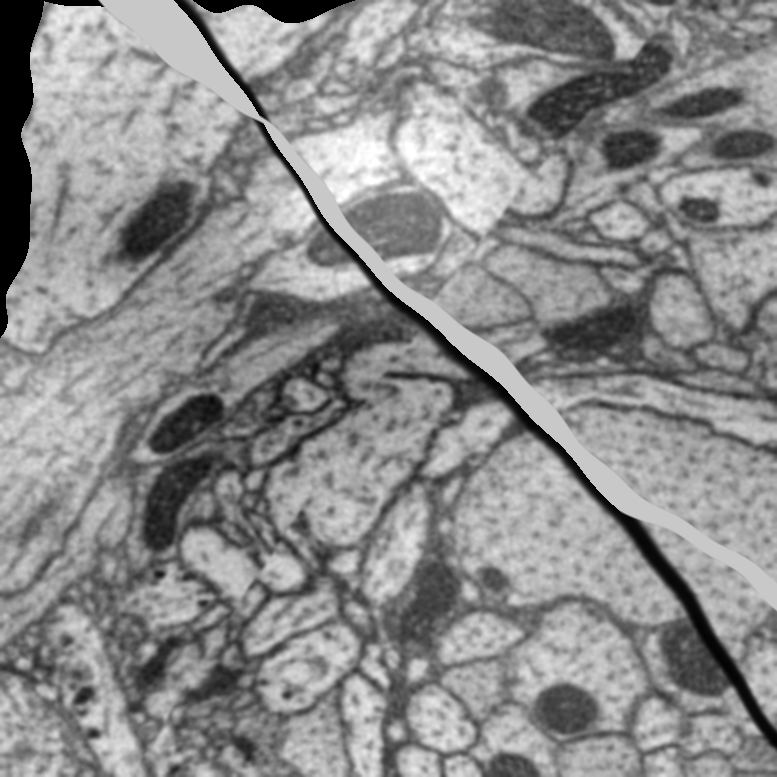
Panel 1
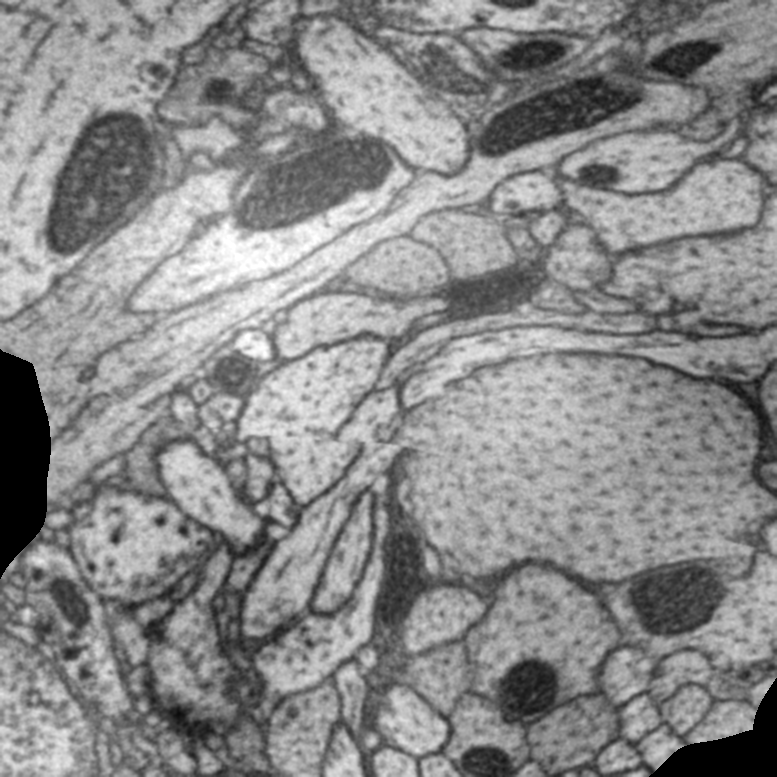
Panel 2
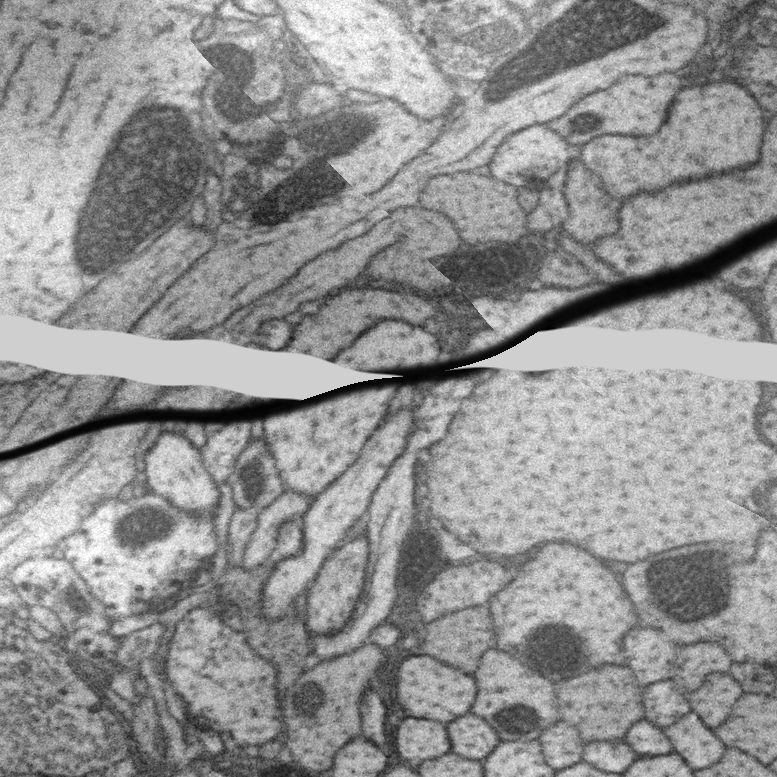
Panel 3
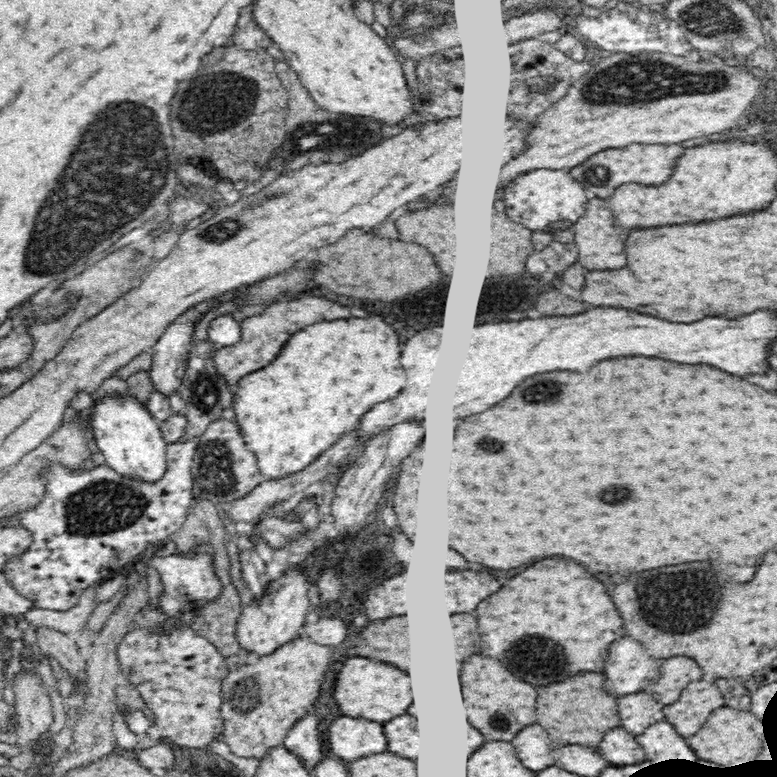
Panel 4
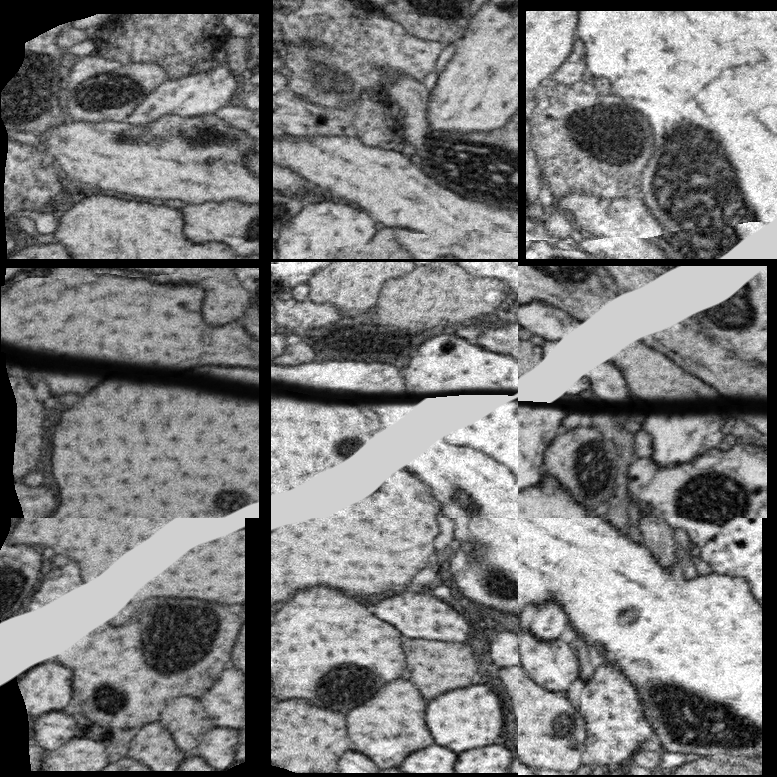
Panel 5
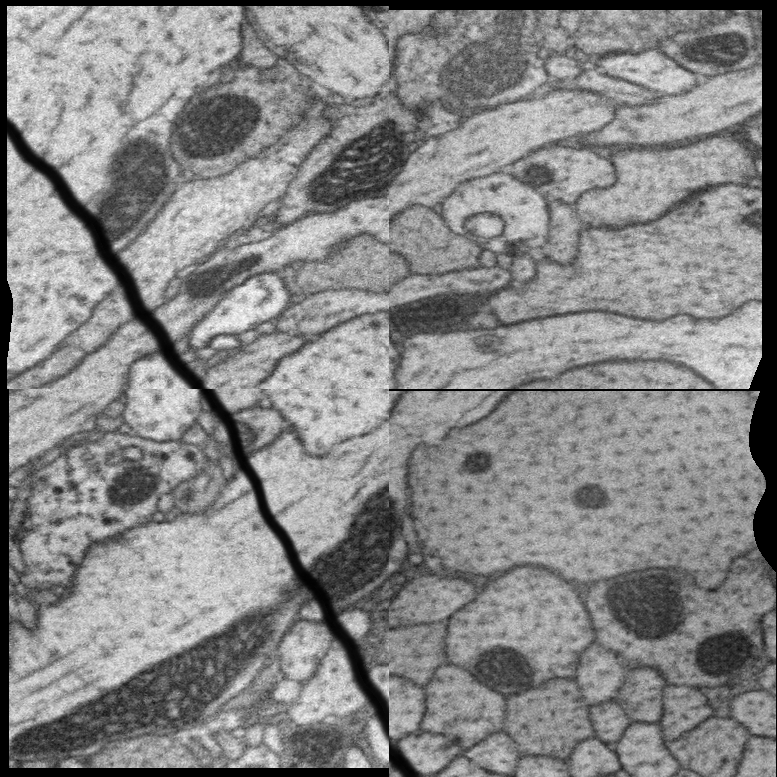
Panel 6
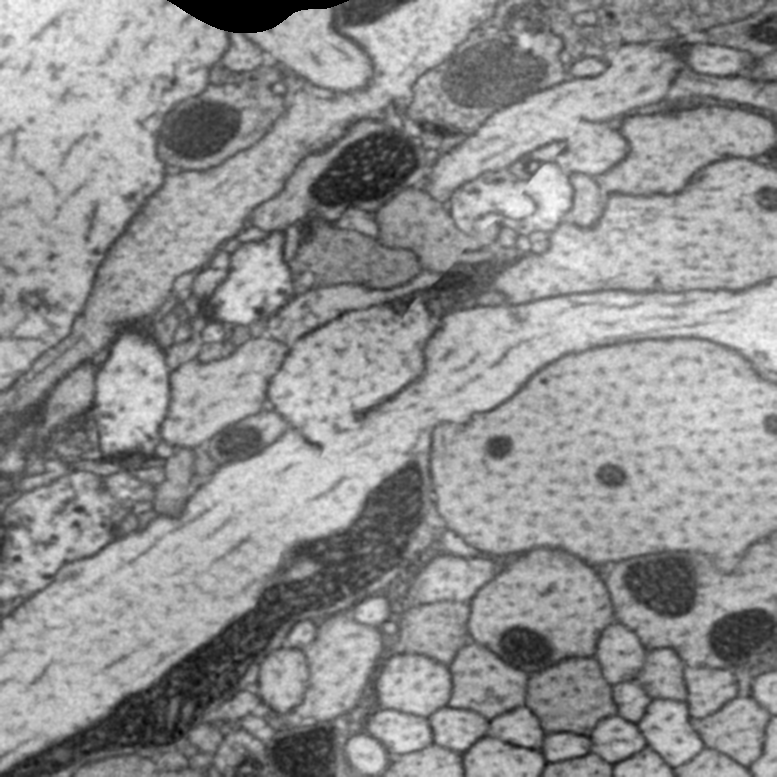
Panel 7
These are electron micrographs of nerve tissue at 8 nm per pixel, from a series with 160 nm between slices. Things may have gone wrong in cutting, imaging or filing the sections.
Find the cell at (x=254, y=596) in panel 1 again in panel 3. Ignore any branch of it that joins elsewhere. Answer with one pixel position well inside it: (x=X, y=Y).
(x=262, y=547)

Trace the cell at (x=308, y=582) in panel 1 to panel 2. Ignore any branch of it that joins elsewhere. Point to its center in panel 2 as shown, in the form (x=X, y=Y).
(x=198, y=482)

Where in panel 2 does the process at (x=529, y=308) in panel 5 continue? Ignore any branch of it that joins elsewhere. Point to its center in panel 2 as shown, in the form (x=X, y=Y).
(x=185, y=411)

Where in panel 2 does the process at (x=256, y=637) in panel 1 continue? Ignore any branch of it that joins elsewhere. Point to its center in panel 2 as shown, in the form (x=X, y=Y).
(x=289, y=580)

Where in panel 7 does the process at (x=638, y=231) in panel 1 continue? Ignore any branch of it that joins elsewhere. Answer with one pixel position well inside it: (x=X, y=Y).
(x=551, y=188)

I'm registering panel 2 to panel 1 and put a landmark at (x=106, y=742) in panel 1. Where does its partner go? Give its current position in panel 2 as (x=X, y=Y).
(x=120, y=714)

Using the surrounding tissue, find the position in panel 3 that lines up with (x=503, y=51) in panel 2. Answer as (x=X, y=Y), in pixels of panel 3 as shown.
(x=494, y=0)

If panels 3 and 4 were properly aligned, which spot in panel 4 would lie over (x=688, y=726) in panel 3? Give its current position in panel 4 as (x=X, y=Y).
(x=659, y=735)

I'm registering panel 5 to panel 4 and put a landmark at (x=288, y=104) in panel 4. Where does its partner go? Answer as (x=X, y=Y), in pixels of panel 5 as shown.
(x=530, y=136)

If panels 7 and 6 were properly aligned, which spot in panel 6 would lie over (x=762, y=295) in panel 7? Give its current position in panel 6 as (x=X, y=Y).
(x=738, y=316)

